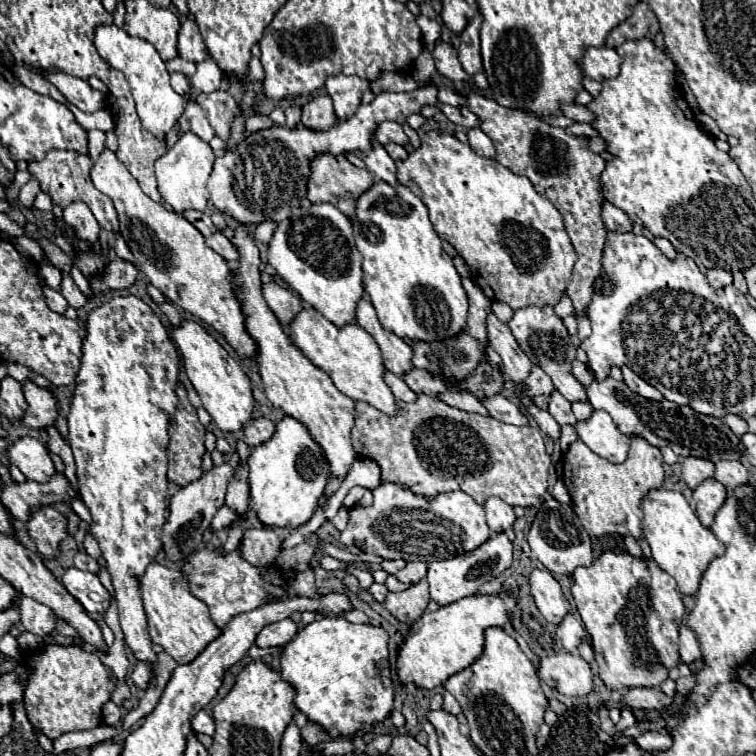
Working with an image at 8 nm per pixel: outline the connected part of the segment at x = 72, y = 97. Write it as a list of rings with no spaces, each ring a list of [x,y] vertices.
[[[41,71],[41,75],[51,81],[67,97],[67,101],[79,107],[81,111],[93,113],[105,107],[105,95],[101,91],[95,91],[85,79],[71,77],[61,71]]]

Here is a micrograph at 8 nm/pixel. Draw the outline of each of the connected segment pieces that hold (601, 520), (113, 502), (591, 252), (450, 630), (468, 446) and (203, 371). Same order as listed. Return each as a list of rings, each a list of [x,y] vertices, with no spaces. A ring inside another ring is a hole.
[[[631,437],[631,451],[629,451],[627,461],[623,465],[613,465],[607,459],[595,455],[589,447],[583,445],[581,439],[577,439],[575,443],[571,443],[571,447],[563,459],[563,483],[569,489],[575,515],[579,517],[581,525],[585,527],[585,531],[589,535],[595,535],[595,537],[603,537],[603,535],[627,537],[627,535],[631,535],[631,537],[635,537],[635,541],[639,541],[643,537],[641,501],[651,489],[663,487],[663,457],[661,457],[661,451],[653,445],[649,445],[645,439]]]
[[[135,295],[113,297],[87,313],[81,351],[81,365],[75,377],[75,391],[67,417],[69,445],[77,465],[79,491],[93,519],[91,533],[101,547],[101,557],[105,559],[111,575],[125,643],[139,661],[151,661],[155,665],[157,655],[151,649],[153,643],[147,633],[139,579],[161,549],[161,529],[167,511],[167,429],[177,409],[175,387],[179,383],[179,353],[161,319]]]
[[[475,85],[467,95],[467,109],[471,109],[479,117],[479,129],[487,133],[495,143],[497,149],[495,161],[517,175],[529,177],[535,191],[547,197],[563,215],[565,229],[579,255],[567,295],[573,301],[573,309],[575,309],[573,317],[587,315],[587,305],[591,303],[595,291],[609,295],[615,287],[609,277],[607,279],[603,277],[603,267],[601,267],[607,227],[601,217],[601,207],[605,197],[599,185],[601,181],[599,177],[607,161],[601,155],[589,151],[587,137],[569,135],[565,129],[553,127],[533,115],[527,115],[525,111],[507,111],[505,107],[499,107],[493,99],[479,95]],[[597,281],[601,281],[601,287],[595,287]]]
[[[503,591],[493,595],[475,593],[463,597],[451,605],[439,607],[437,611],[425,611],[423,617],[411,627],[397,655],[397,675],[401,683],[415,683],[423,689],[433,689],[443,685],[451,675],[469,667],[481,653],[485,645],[487,627],[505,627],[515,611],[515,593]]]
[[[419,395],[413,403],[399,401],[399,409],[405,409],[405,415],[397,413],[393,417],[387,417],[369,403],[355,405],[355,427],[351,429],[353,449],[357,455],[369,455],[373,461],[377,461],[377,465],[381,467],[381,483],[391,481],[405,485],[415,495],[421,495],[425,499],[461,489],[471,495],[479,505],[485,505],[489,497],[499,497],[511,507],[533,507],[547,493],[551,457],[545,451],[537,427],[507,425],[493,417],[461,411],[429,395]]]
[[[183,321],[179,329],[173,329],[175,345],[183,357],[183,367],[201,397],[205,411],[221,431],[239,431],[253,417],[253,393],[249,377],[239,363],[195,321]]]

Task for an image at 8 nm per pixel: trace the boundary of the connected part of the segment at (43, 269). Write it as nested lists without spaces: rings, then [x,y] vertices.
[[[46,264],[40,267],[39,274],[42,278],[44,278],[47,286],[60,291],[61,284],[61,272],[52,266],[51,264]]]

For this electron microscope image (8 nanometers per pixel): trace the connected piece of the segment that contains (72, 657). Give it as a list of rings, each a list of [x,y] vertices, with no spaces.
[[[57,643],[43,645],[39,649],[23,649],[21,653],[21,663],[31,667],[23,703],[35,729],[39,729],[49,739],[57,739],[63,733],[93,729],[101,723],[101,709],[117,687],[117,679],[95,653],[83,651],[77,645],[63,647]]]

